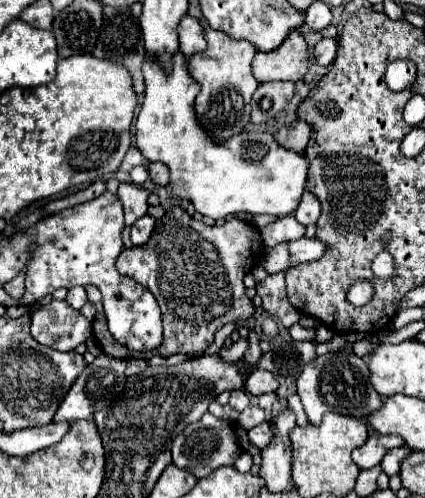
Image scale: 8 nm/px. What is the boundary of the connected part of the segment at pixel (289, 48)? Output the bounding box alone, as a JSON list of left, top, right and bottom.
[252,31,308,83]

